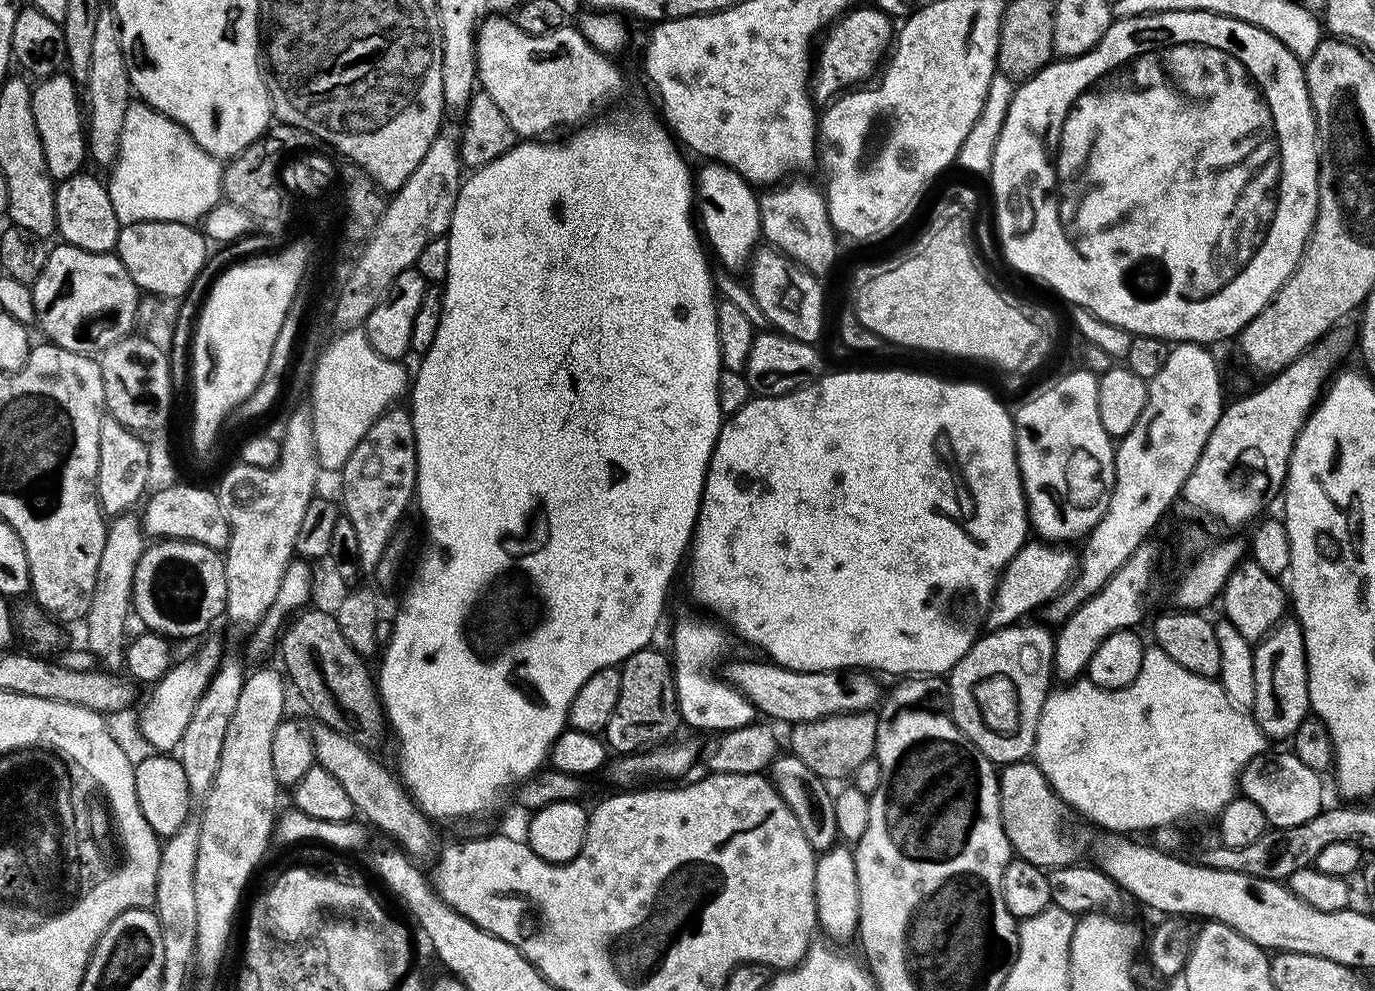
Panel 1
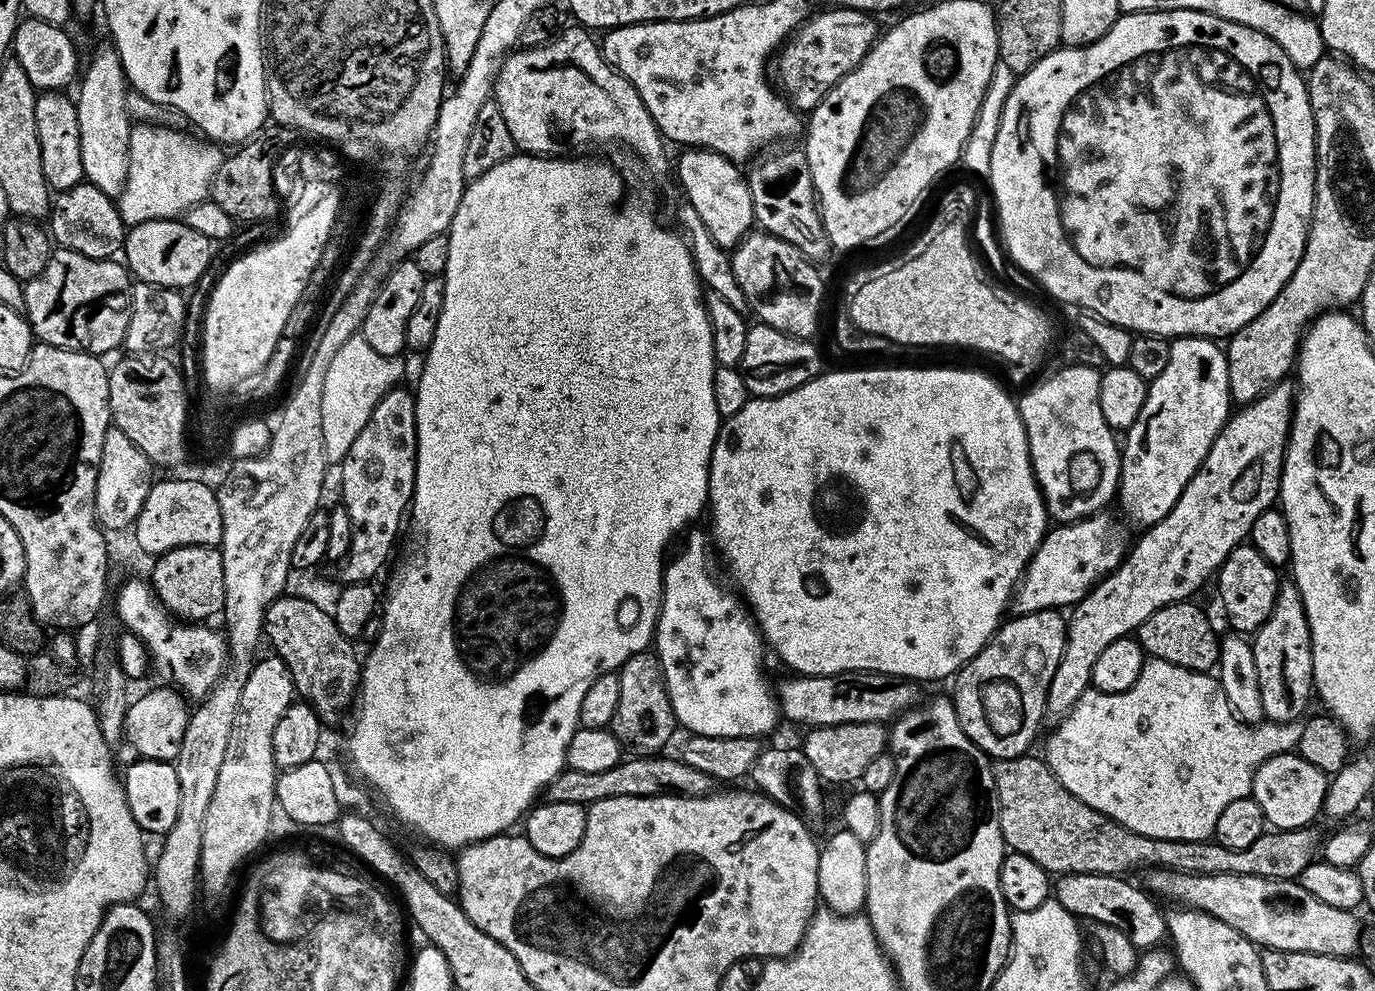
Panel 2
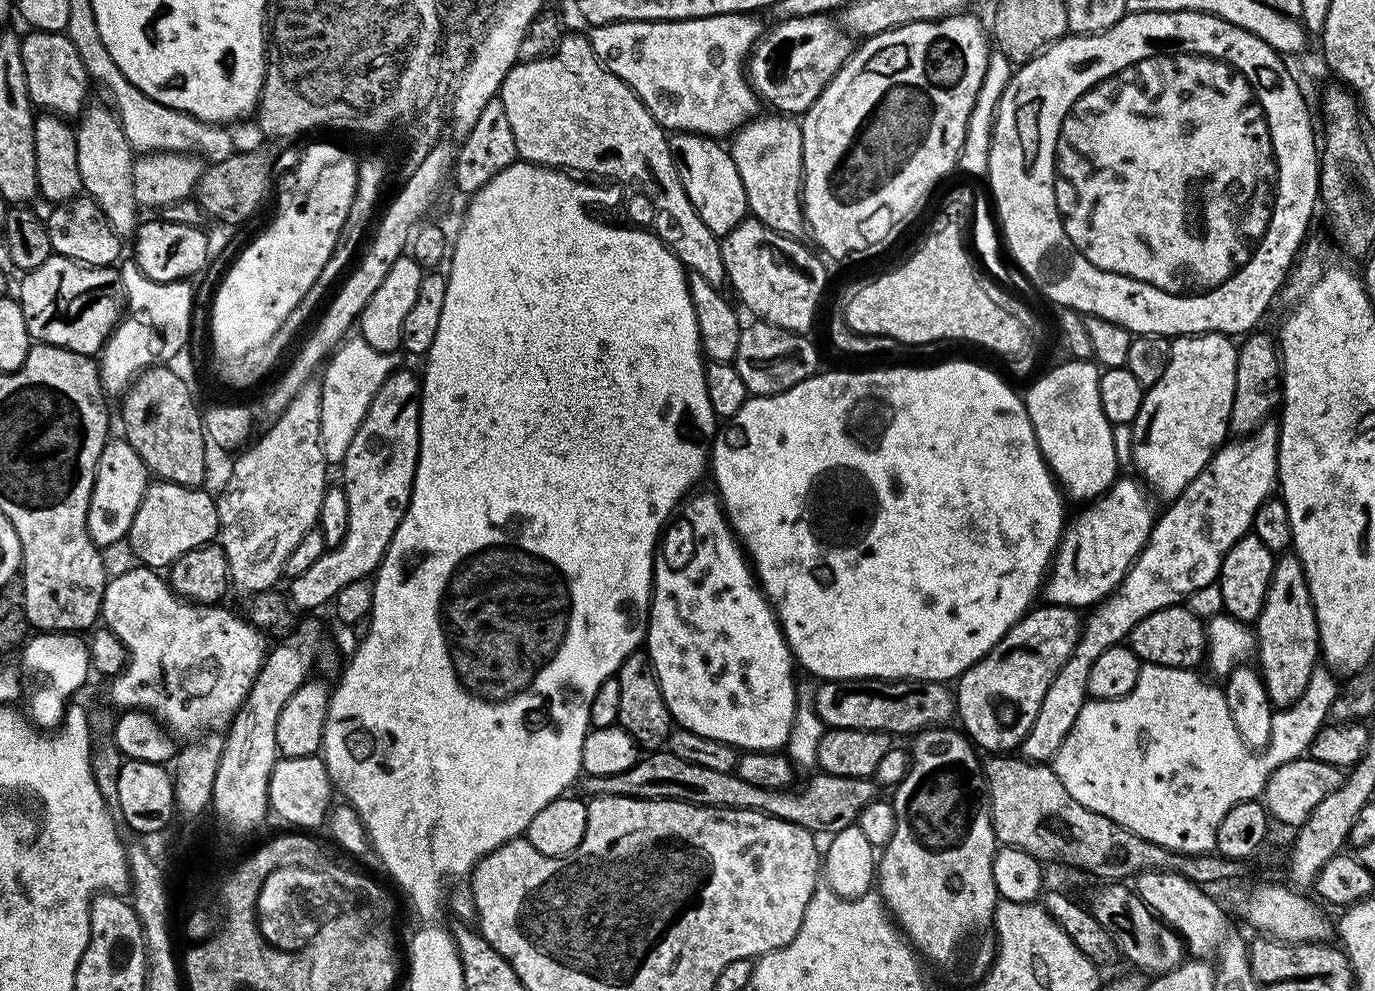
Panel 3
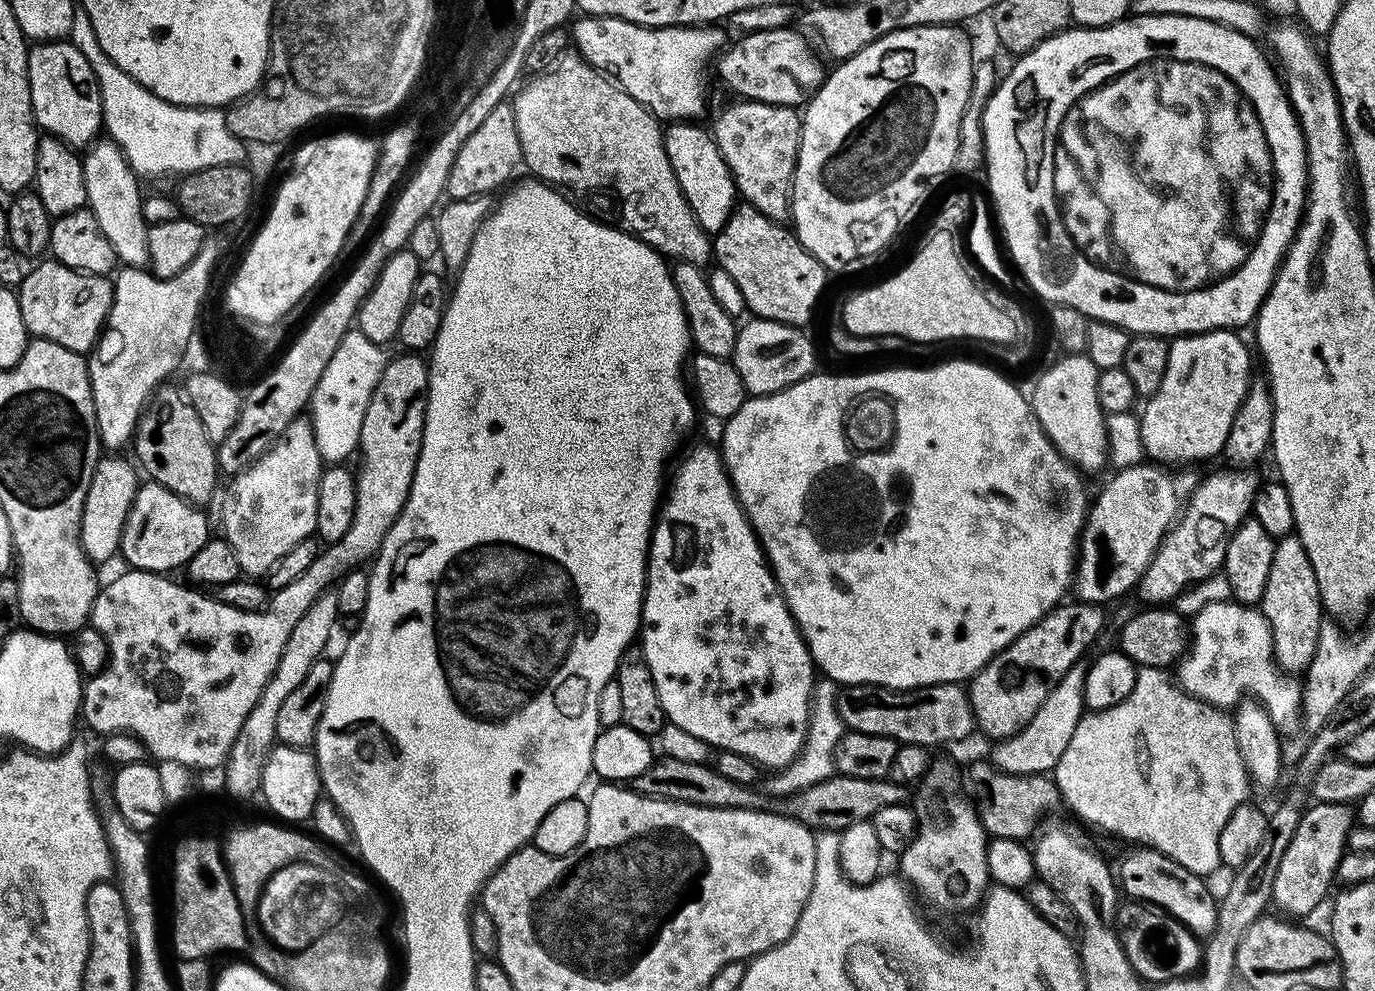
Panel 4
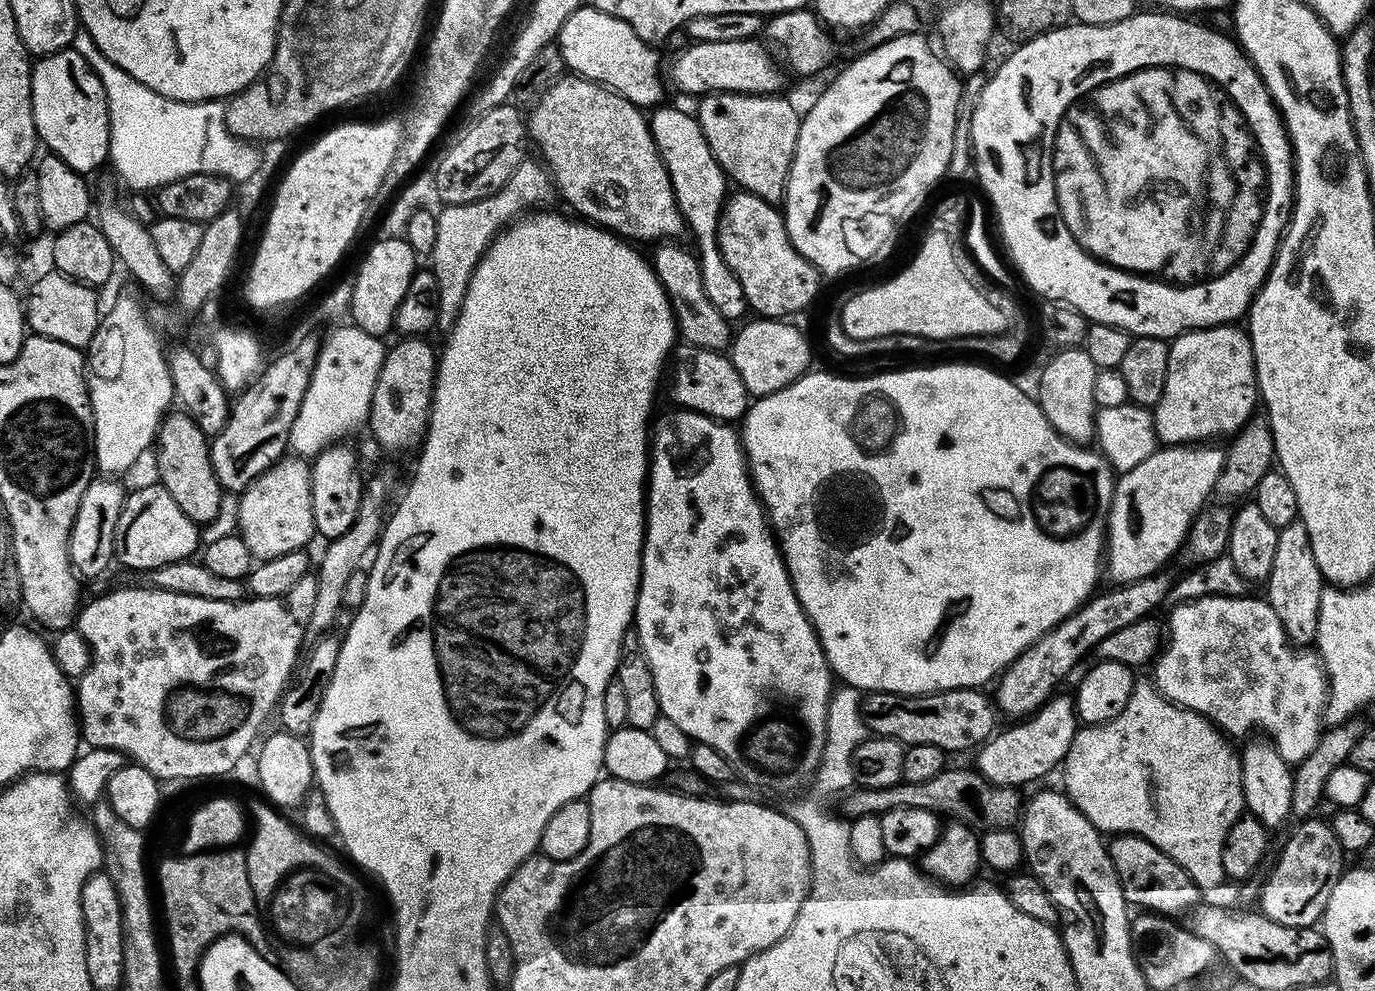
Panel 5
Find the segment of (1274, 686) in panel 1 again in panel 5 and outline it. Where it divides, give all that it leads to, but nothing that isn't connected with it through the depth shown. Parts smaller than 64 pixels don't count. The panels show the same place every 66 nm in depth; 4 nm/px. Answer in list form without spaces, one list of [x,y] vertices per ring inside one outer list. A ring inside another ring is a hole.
[[[1300,519],[1290,522],[1290,526],[1278,531],[1278,550],[1274,553],[1274,566],[1266,581],[1268,605],[1278,614],[1282,630],[1286,630],[1288,639],[1297,646],[1308,646],[1315,641],[1318,630],[1318,606],[1320,591],[1326,586],[1324,576],[1314,562],[1314,550],[1310,550],[1310,534]]]

